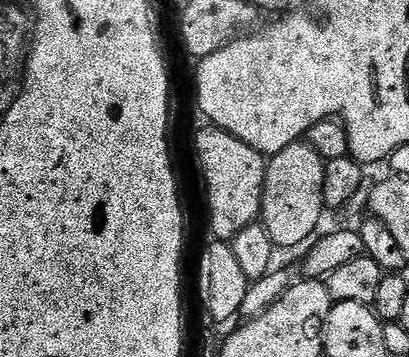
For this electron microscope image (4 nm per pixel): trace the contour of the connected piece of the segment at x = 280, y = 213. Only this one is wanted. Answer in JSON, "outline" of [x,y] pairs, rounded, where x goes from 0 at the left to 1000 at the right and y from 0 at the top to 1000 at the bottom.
{"outline":[[[729,401],[692,412],[692,423],[665,431],[648,468],[648,521],[638,560],[636,616],[663,658],[670,689],[716,697],[736,686],[775,641],[785,619],[785,597],[797,594],[790,569],[790,490],[795,487],[795,448],[751,401]]]}

